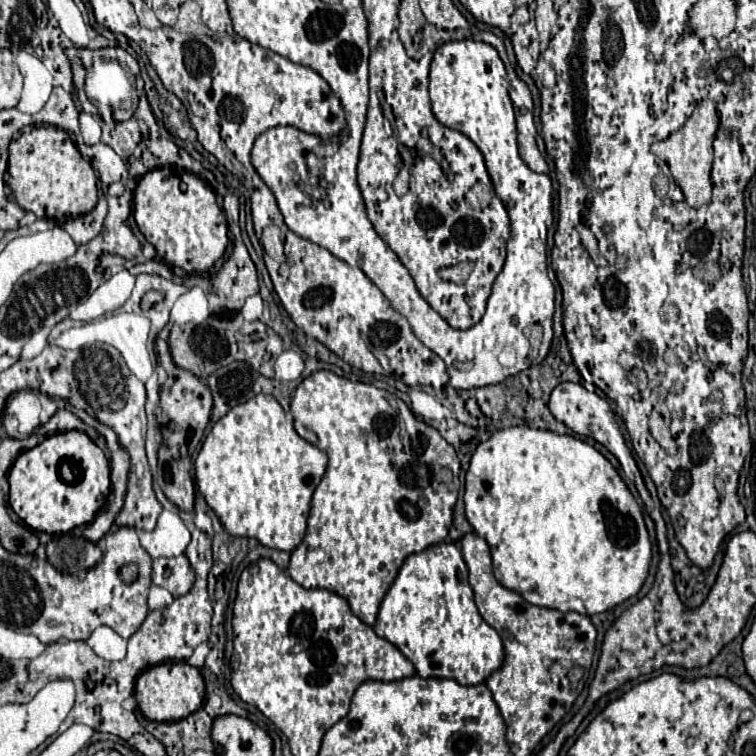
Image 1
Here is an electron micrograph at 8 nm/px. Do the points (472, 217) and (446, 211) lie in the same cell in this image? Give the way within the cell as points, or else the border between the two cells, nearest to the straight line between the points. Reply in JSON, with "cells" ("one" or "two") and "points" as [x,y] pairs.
{"cells":"one","points":[[460,214]]}

